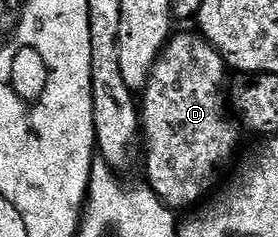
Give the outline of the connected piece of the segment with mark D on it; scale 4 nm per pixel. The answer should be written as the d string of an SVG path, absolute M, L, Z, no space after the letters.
M194 31L183 32L172 35L169 43L164 47L163 51L159 53L159 58L155 62L155 66L151 71L151 76L147 80L146 88L141 92L141 136L142 139L147 139L147 180L146 183L149 187L159 196L170 209L180 210L179 208L191 208L194 209L195 203L198 200L206 201L211 191L219 184L219 179L223 176L223 171L231 164L231 159L235 156L235 151L239 148L239 128L240 125L227 117L227 100L223 97L223 79L226 78L228 69L225 67L225 61L222 56L219 55L213 45L207 43L203 39L202 35L196 34Z

